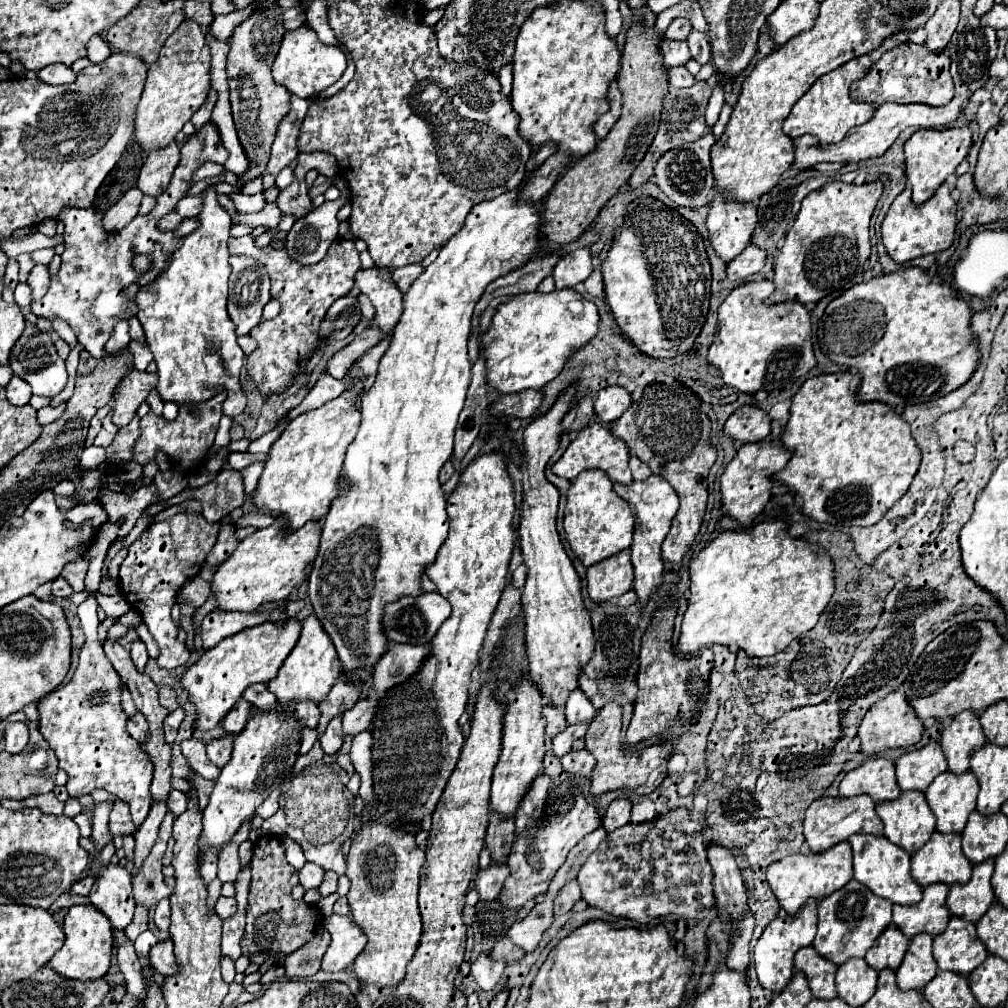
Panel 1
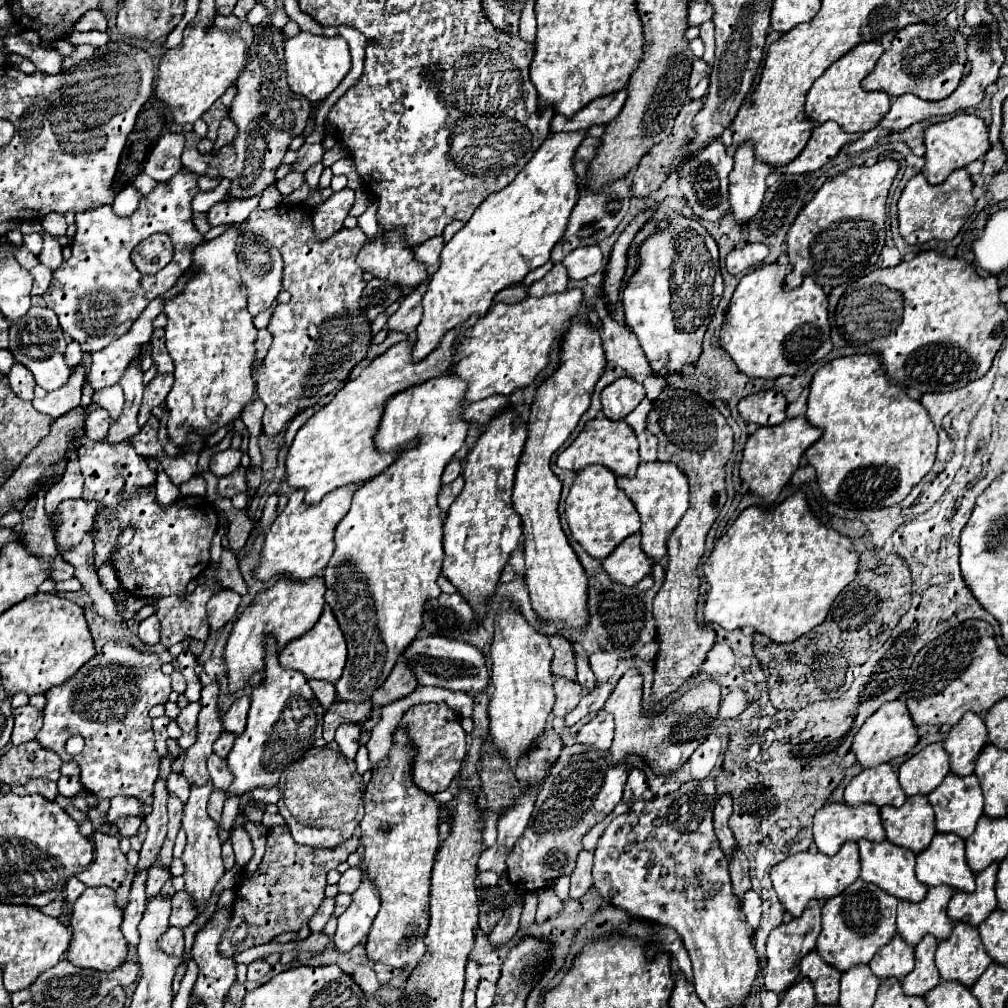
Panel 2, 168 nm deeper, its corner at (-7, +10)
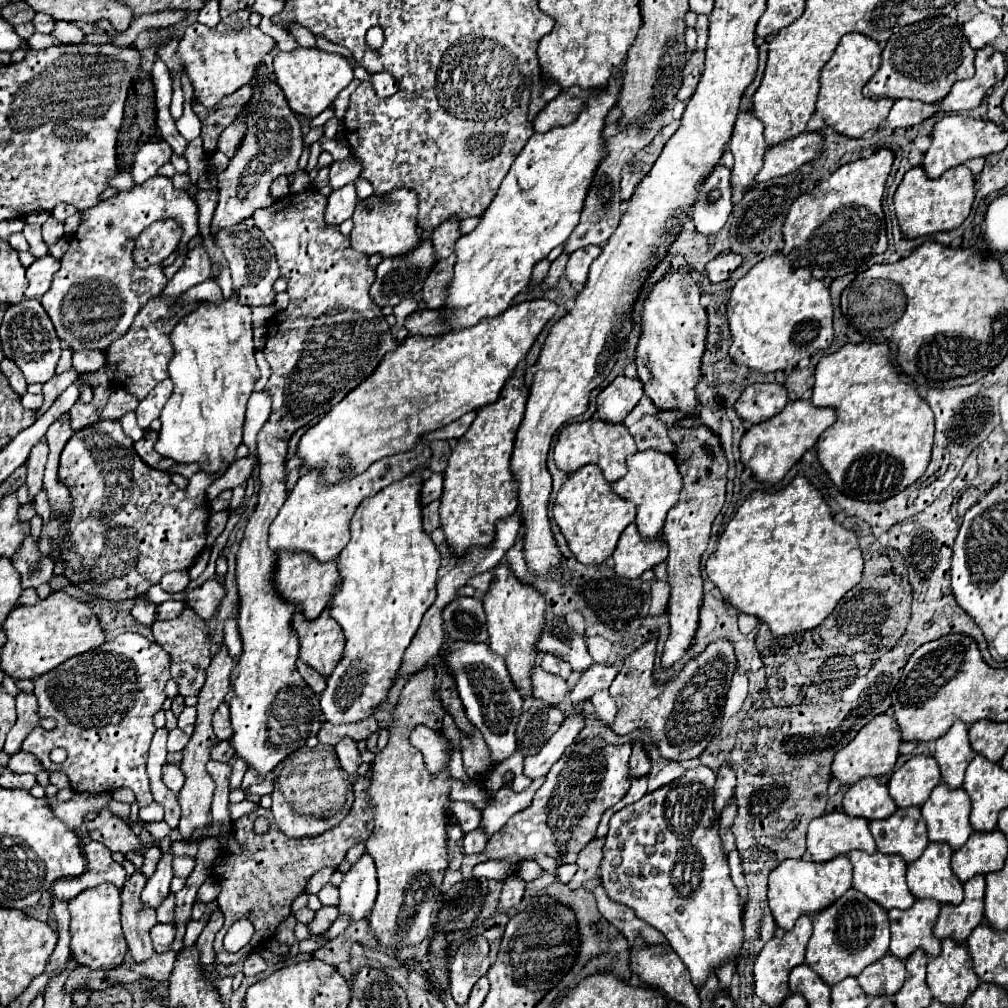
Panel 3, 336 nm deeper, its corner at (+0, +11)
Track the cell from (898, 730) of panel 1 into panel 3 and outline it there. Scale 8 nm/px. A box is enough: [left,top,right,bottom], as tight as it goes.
[831,714,901,784]

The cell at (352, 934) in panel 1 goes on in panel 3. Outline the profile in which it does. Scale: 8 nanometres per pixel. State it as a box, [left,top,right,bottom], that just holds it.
[339,854,377,922]

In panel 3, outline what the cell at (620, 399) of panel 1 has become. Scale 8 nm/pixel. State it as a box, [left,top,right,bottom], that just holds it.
[597,376,643,422]

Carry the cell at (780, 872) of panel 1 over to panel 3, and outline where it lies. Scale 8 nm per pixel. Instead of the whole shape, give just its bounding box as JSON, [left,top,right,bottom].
[769,856,851,930]

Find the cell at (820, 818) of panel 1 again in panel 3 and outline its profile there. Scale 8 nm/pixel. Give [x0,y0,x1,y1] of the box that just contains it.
[807,812,877,862]

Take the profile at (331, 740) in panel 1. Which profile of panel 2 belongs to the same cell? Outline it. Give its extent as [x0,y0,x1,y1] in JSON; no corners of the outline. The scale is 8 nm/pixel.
[334,723,360,759]

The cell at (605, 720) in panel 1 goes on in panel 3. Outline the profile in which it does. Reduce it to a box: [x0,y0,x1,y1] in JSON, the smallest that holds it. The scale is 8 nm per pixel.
[609,640,735,760]

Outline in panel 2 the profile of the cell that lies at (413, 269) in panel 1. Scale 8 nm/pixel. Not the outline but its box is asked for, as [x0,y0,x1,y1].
[414,237,444,275]

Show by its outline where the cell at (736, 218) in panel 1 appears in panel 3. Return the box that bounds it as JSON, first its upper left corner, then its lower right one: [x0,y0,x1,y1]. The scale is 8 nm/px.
[729,112,767,192]

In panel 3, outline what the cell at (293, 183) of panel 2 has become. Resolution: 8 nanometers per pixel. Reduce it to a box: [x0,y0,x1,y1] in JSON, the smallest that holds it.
[271,176,289,200]

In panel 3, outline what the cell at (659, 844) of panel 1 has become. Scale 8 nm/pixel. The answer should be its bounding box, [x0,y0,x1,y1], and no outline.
[599,766,743,988]

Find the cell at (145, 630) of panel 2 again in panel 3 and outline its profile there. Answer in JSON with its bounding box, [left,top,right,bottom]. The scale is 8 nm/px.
[131,600,157,626]

